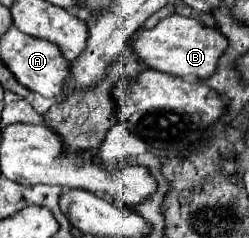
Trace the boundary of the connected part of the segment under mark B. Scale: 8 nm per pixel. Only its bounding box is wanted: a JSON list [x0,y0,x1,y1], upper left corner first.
[134,16,230,80]

